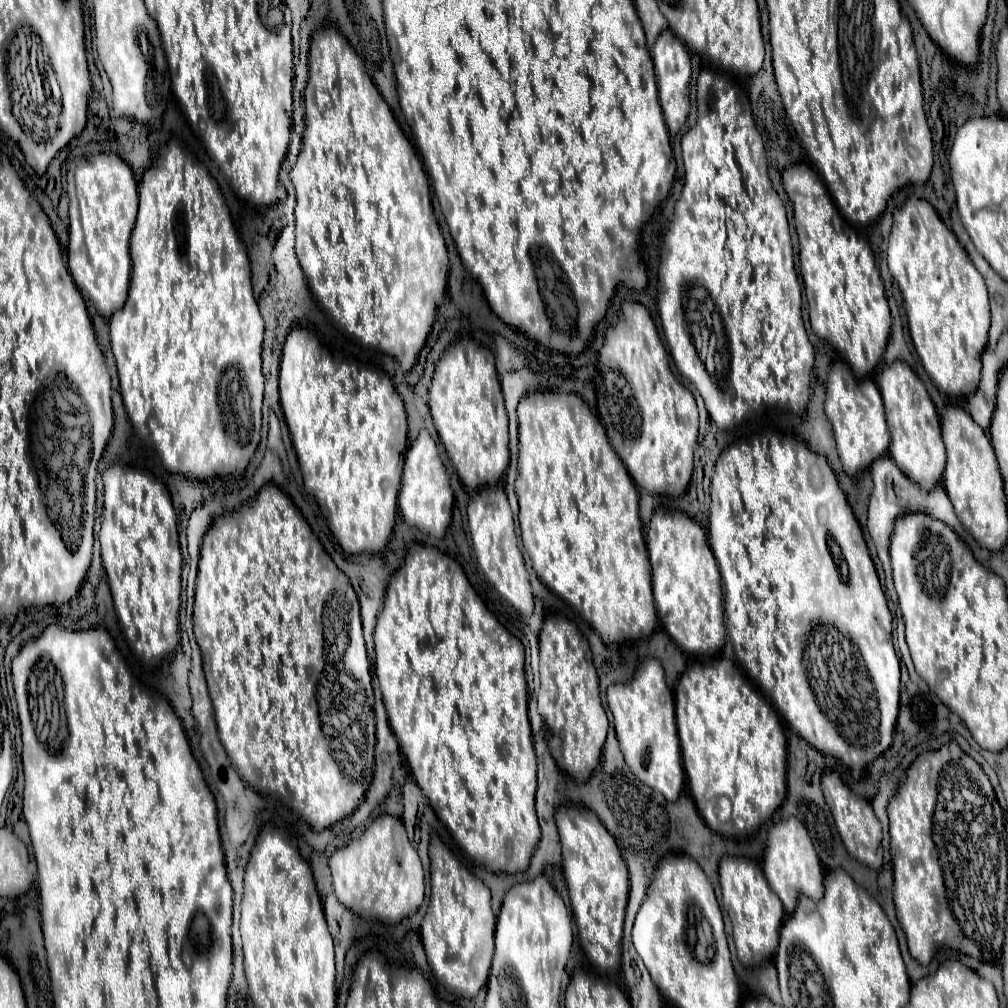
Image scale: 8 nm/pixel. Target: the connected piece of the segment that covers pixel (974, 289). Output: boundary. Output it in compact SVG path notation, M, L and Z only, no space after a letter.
M913 196L893 214L887 264L903 294L909 332L929 378L951 398L967 396L981 376L979 356L987 344L989 296L983 276L931 202Z

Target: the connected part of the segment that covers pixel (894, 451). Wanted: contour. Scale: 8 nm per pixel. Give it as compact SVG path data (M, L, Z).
M895 360L891 366L883 368L879 374L879 392L885 404L885 416L891 432L891 446L889 456L893 456L895 464L909 476L913 482L921 484L923 488L933 488L933 484L941 482L943 468L945 468L945 446L941 440L939 418L935 406L917 378L917 374L909 368L907 362Z

